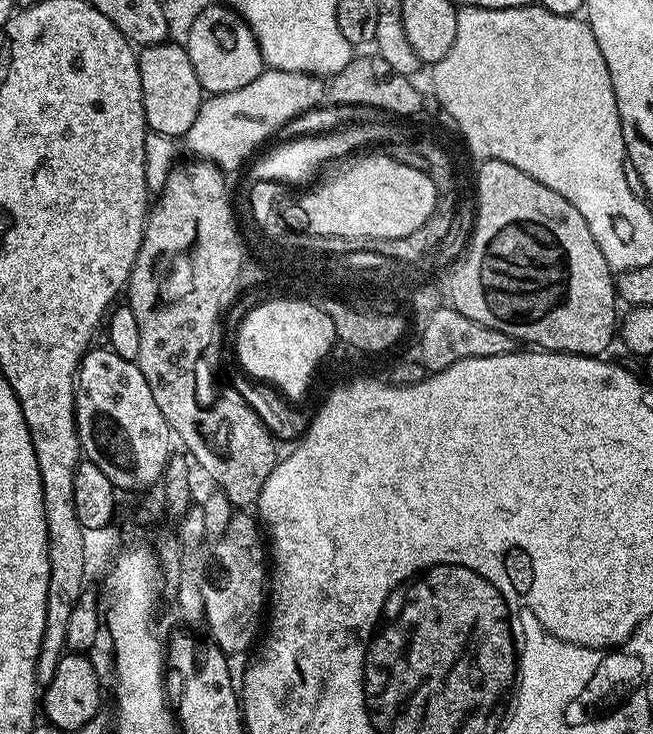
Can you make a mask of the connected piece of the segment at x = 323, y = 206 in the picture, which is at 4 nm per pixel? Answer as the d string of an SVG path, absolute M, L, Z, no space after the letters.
M385 154L364 156L357 164L352 164L341 176L328 180L308 192L300 200L300 212L308 223L307 231L316 238L324 236L345 236L348 242L358 238L402 238L406 234L414 234L436 205L437 190L429 173L423 167L403 165Z

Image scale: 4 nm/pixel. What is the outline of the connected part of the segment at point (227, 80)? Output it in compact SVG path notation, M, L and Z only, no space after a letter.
M212 2L202 10L190 29L186 45L194 74L198 74L200 87L208 94L242 90L242 86L254 82L254 78L258 78L266 68L256 35L252 33L248 23L233 8L220 4Z

